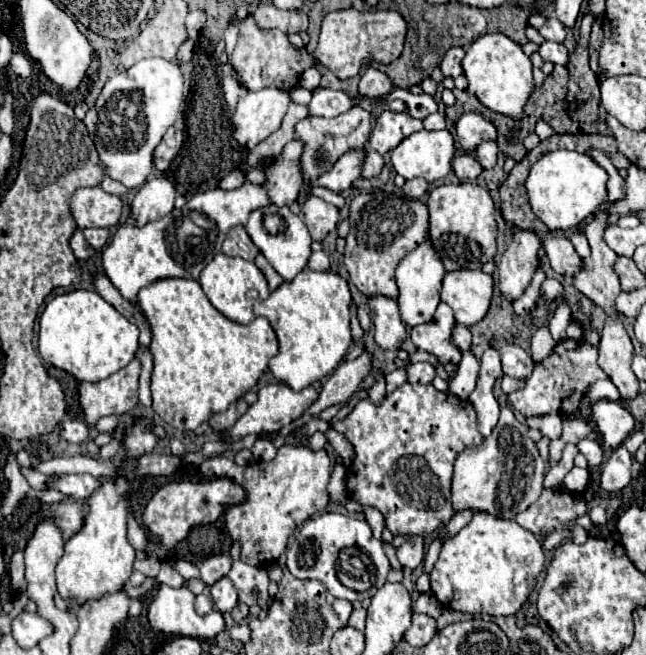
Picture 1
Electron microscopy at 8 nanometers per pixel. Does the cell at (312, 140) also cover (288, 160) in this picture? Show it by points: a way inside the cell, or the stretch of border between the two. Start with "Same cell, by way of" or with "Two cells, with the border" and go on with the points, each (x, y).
Two cells, with the border (295, 138), (301, 140), (301, 143), (303, 144), (303, 152), (301, 153), (300, 158), (300, 168), (305, 183)

